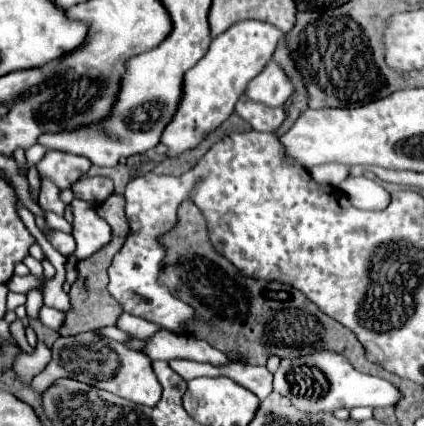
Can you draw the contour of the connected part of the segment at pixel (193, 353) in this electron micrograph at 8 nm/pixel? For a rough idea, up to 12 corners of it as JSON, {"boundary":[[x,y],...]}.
{"boundary":[[157,331],[141,349],[149,359],[229,365],[205,341]]}

